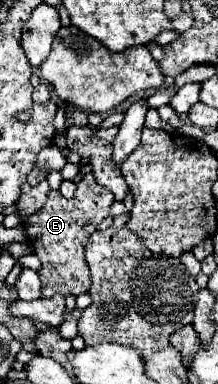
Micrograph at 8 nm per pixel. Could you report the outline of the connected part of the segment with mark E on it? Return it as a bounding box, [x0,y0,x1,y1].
[27,172,113,298]

